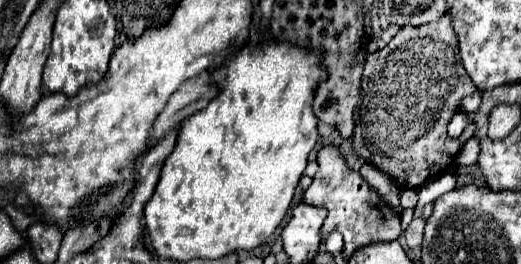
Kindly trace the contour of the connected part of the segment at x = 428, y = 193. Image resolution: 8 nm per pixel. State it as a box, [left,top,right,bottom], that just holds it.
[414,166,456,217]

